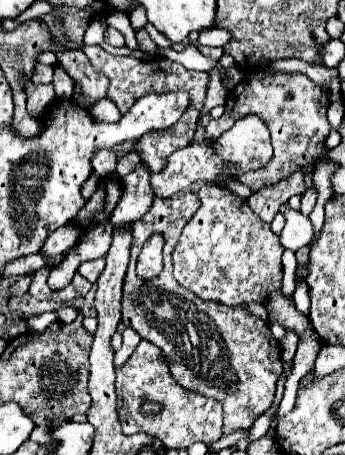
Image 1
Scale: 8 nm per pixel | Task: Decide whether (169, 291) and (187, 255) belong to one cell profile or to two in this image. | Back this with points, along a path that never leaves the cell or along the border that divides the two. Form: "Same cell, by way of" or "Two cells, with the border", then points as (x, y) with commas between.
Two cells, with the border (193, 216), (191, 221), (183, 228), (183, 233), (173, 250), (173, 276), (176, 283), (179, 283), (183, 288), (193, 292), (199, 298), (209, 301)

